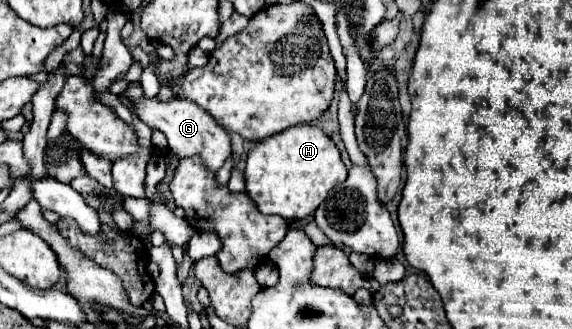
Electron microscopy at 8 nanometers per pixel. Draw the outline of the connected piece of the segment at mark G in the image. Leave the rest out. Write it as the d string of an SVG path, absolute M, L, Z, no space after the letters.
M134 82L130 88L126 88L120 96L126 96L126 98L134 100L140 120L144 120L150 128L158 128L158 130L162 130L166 134L168 148L178 158L198 156L210 172L216 172L232 156L232 144L230 144L228 132L224 128L220 128L212 120L212 116L208 116L198 104L192 104L192 102L180 100L180 98L176 98L172 102L160 102L158 98L148 100L148 98L144 98L142 88L140 88L138 82Z

